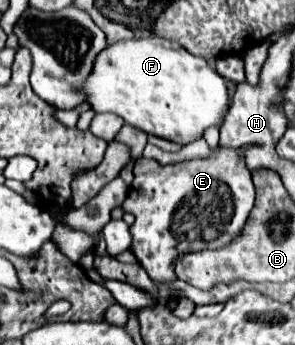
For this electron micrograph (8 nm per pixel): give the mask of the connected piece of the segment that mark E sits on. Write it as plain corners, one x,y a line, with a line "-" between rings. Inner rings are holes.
214,147
212,153
204,159
190,159
174,165
160,165
156,159
140,157
134,165
134,181
130,185
128,197
122,203
124,213
132,213
136,217
134,225
130,227
132,233
132,251
138,263
146,269
148,277
156,283
172,283
176,281
174,263
180,255
224,247
230,237
240,233
244,227
248,213
254,205
254,185
250,177
250,169
246,167
244,159
232,147

